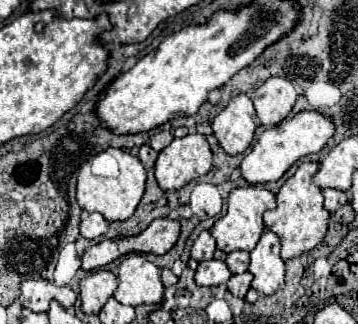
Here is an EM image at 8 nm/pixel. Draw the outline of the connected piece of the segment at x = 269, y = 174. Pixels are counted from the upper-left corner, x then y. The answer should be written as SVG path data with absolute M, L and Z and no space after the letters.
M315 110L309 112L299 112L295 114L291 120L283 120L273 128L267 128L259 138L257 144L253 146L253 150L243 158L243 162L239 164L241 168L241 176L249 182L249 184L265 184L265 182L277 182L299 158L307 156L307 154L315 154L319 152L329 138L333 136L335 126L331 124L331 120Z

